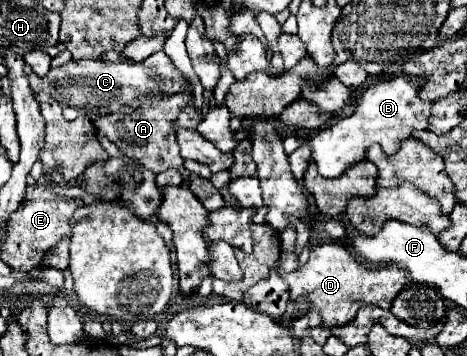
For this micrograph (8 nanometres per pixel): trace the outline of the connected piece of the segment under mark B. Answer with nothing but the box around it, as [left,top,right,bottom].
[312,72,432,178]

